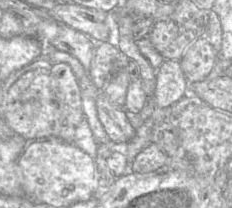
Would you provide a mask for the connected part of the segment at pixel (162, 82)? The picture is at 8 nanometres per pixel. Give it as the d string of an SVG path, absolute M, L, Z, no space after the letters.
M164 60L156 71L155 91L139 112L138 117L147 120L156 109L169 108L179 101L189 90L180 63L177 60Z

